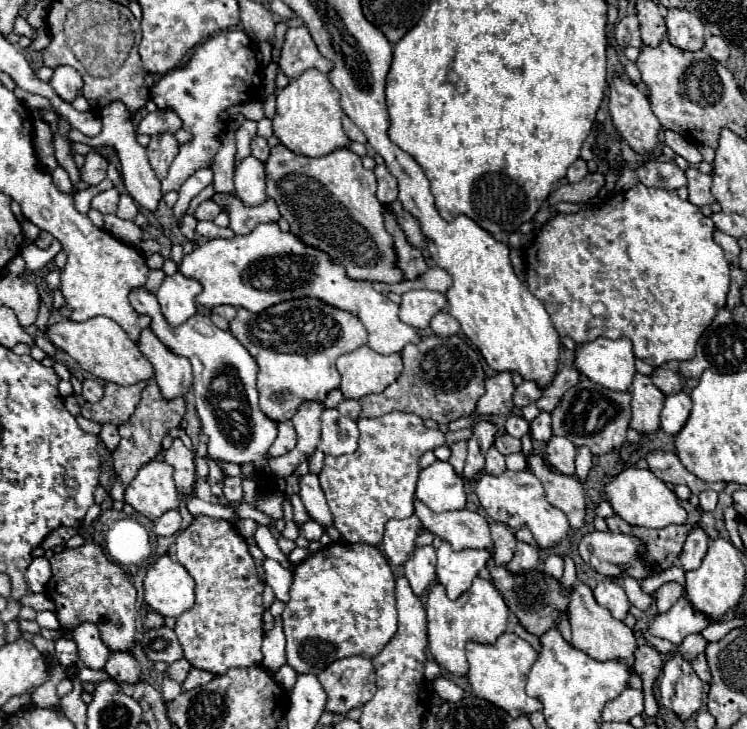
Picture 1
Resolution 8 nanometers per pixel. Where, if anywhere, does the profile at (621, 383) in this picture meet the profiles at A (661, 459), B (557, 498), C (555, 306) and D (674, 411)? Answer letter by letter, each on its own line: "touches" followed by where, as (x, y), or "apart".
A: apart
B: apart
C: touches (613, 338)
D: apart

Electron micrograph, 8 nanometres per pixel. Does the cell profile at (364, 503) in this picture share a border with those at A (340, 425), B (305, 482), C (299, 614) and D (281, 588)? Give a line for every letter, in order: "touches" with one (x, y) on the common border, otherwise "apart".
A: touches (350, 452)
B: touches (325, 498)
C: touches (362, 542)
D: apart

